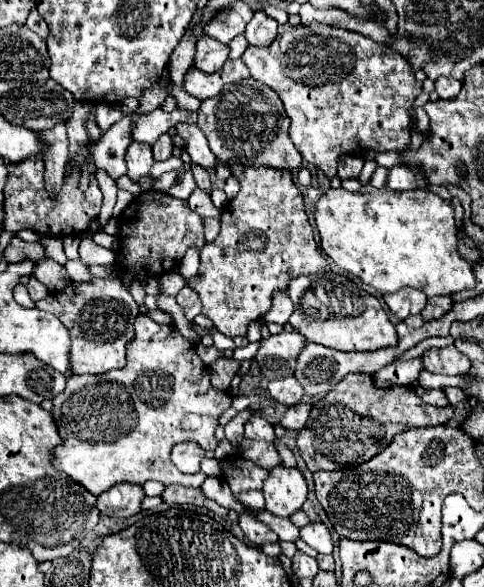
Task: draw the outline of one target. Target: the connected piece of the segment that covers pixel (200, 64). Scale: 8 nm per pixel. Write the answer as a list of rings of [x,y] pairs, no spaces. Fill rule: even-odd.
[[[198,39],[194,67],[204,73],[216,73],[224,67],[228,59],[228,45],[222,45],[214,39]]]

